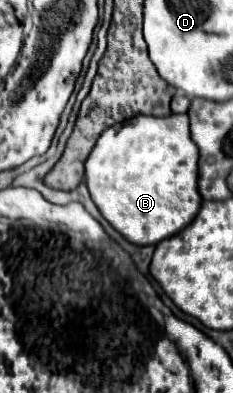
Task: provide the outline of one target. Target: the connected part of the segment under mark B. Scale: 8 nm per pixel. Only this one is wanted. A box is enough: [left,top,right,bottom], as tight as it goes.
[84,113,202,245]

